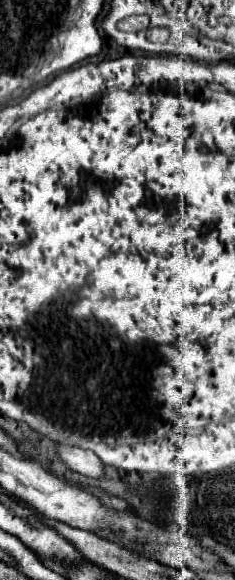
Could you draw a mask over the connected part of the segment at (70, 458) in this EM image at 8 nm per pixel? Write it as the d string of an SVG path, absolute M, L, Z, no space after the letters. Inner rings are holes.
M57 445L57 453L69 469L73 469L85 477L93 477L93 479L105 477L105 465L101 463L101 459L93 451Z

